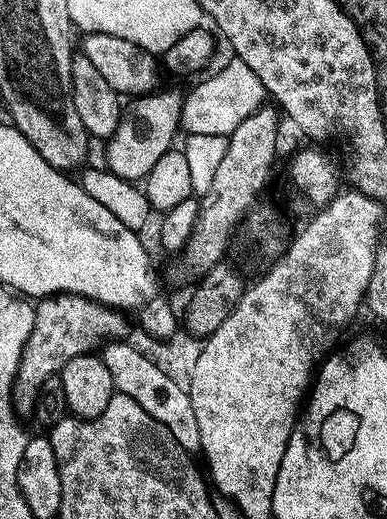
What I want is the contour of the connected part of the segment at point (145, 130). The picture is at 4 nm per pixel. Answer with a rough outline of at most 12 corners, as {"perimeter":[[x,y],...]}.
{"perimeter":[[183,92],[138,97],[105,140],[116,177],[145,180],[179,134]]}

